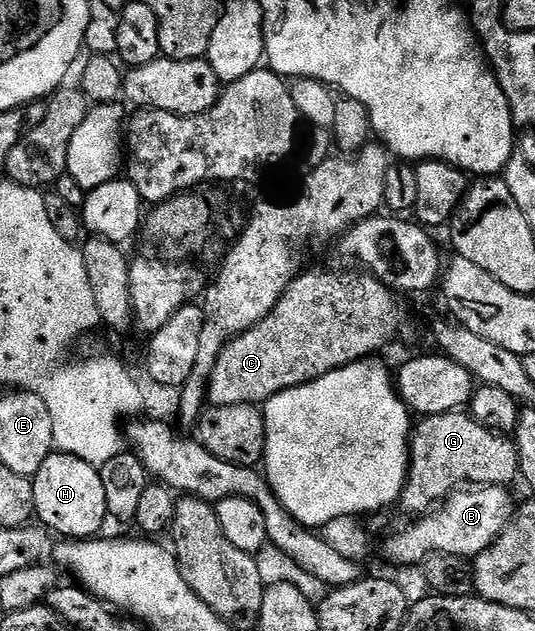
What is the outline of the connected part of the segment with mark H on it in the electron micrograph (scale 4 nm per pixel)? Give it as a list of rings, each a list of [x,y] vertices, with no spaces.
[[[53,453],[42,461],[38,473],[31,476],[31,480],[34,485],[35,518],[49,531],[72,541],[90,539],[103,532],[100,530],[109,513],[106,509],[106,489],[102,489],[102,477],[97,468],[73,455]]]

